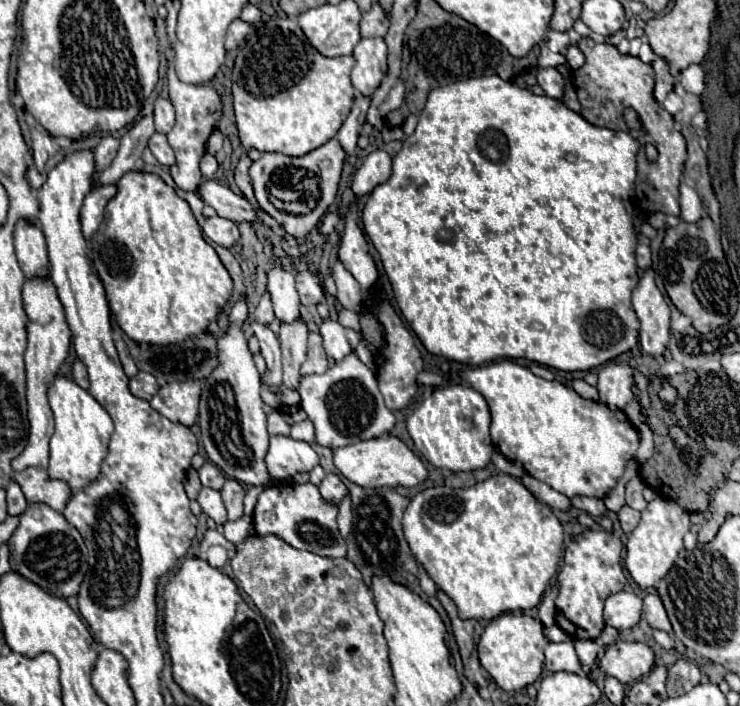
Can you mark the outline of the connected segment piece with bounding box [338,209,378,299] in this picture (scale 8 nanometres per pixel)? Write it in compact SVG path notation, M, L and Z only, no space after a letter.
M348 209L348 213L346 213L346 229L344 229L344 235L340 241L338 257L362 285L362 297L368 299L372 295L374 283L378 279L378 271L368 253L366 237L358 227L358 209Z

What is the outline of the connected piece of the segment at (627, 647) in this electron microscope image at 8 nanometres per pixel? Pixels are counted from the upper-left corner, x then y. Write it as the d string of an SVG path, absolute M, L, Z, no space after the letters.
M618 641L606 647L604 657L600 659L600 671L618 679L620 683L634 683L654 665L654 655L644 643L626 643Z

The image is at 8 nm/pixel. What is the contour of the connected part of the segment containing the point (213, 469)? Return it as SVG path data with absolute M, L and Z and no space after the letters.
M206 461L206 463L198 469L198 475L200 475L202 485L208 485L208 487L212 487L212 489L220 489L220 485L226 481L224 473L222 473L212 461Z

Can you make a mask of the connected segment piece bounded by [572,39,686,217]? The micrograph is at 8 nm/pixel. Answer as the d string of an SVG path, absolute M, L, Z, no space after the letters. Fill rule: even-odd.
M582 39L578 43L582 53L586 55L584 67L572 73L572 83L578 93L578 101L582 105L582 117L596 127L606 127L612 131L626 131L634 139L640 141L638 153L638 179L636 179L636 197L644 213L666 213L680 215L680 177L686 161L686 141L682 133L674 127L672 115L662 109L654 99L654 69L642 63L638 57L620 55L616 47L606 43L596 43L592 39ZM632 107L638 113L642 123L640 129L630 129L624 119L624 109ZM652 143L658 149L658 159L648 163L644 157L644 145Z

